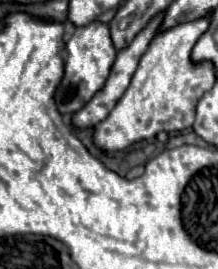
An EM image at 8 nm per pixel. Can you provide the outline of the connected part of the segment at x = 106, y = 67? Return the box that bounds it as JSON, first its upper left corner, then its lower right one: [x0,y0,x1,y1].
[54,22,116,116]

